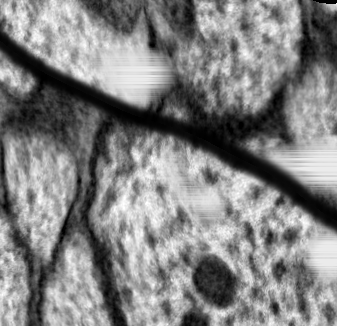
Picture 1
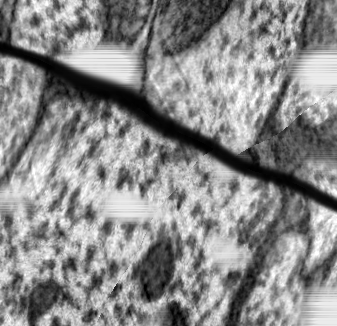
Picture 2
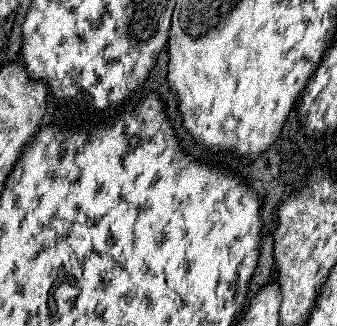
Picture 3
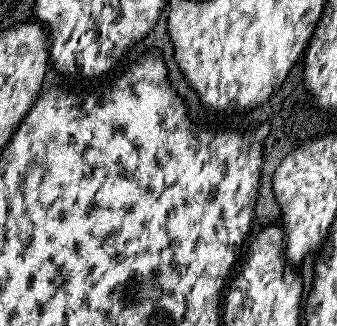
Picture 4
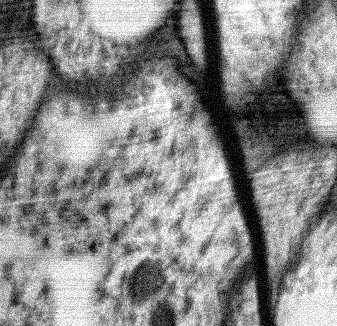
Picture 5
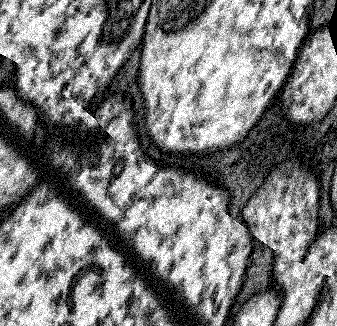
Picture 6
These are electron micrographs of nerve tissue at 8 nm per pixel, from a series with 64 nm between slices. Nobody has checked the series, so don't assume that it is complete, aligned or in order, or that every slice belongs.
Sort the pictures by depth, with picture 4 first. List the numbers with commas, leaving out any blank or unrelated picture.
4, 5, 1, 2, 6, 3

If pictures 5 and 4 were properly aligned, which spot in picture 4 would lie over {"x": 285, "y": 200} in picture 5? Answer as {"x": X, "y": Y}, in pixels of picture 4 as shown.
{"x": 309, "y": 194}

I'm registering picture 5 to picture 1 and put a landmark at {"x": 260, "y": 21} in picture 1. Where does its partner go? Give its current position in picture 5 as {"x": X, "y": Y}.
{"x": 71, "y": 9}

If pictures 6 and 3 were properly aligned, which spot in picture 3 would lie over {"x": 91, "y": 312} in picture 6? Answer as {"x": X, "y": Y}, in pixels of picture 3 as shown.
{"x": 67, "y": 320}

